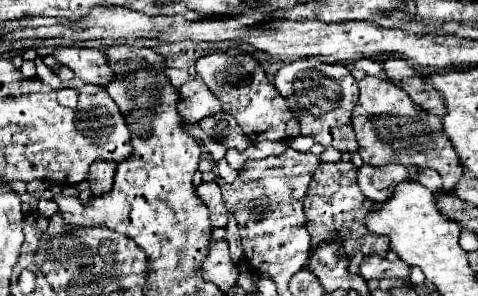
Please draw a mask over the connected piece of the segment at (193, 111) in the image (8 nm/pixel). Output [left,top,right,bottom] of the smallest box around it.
[180,78,222,124]

